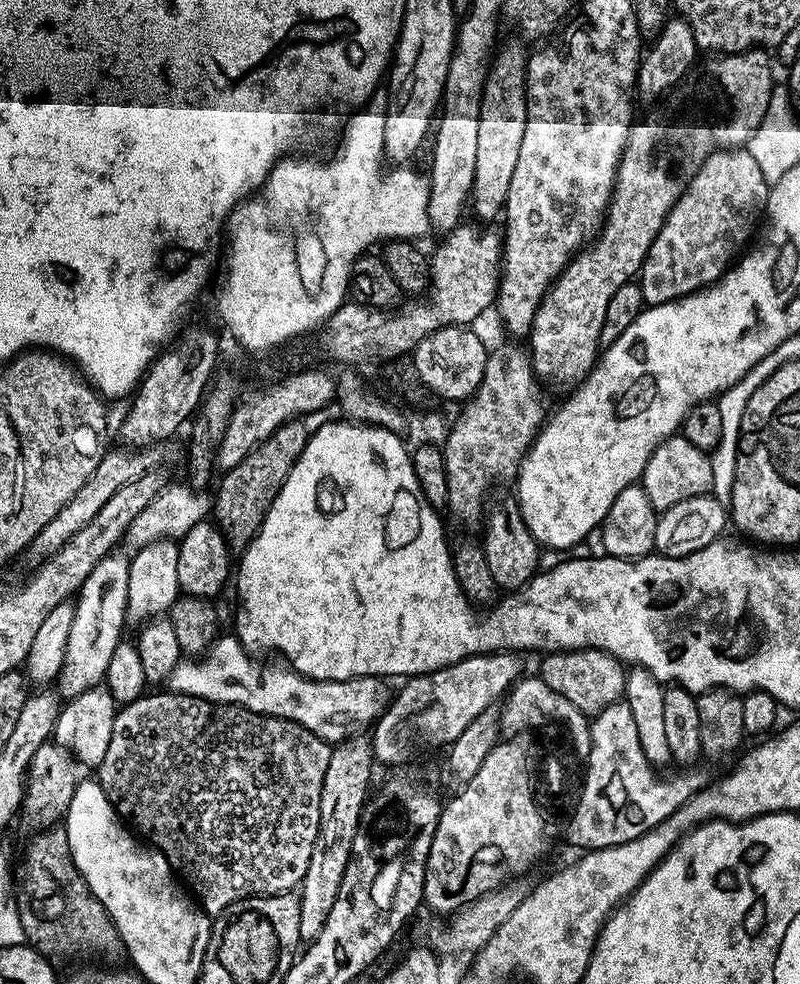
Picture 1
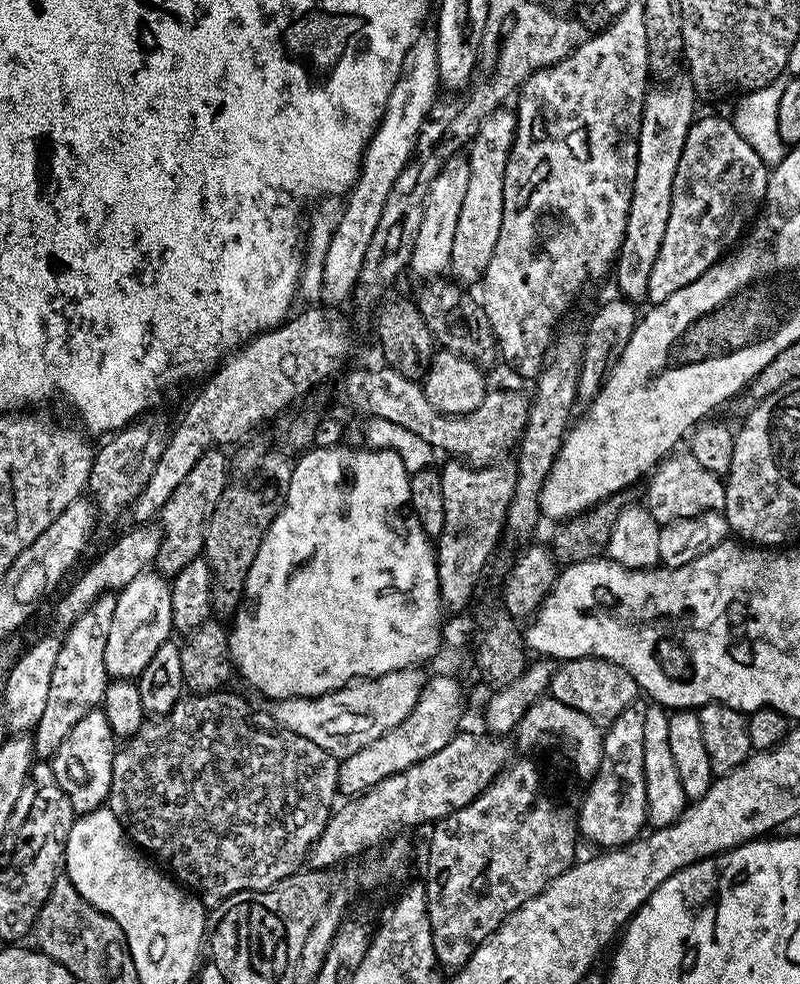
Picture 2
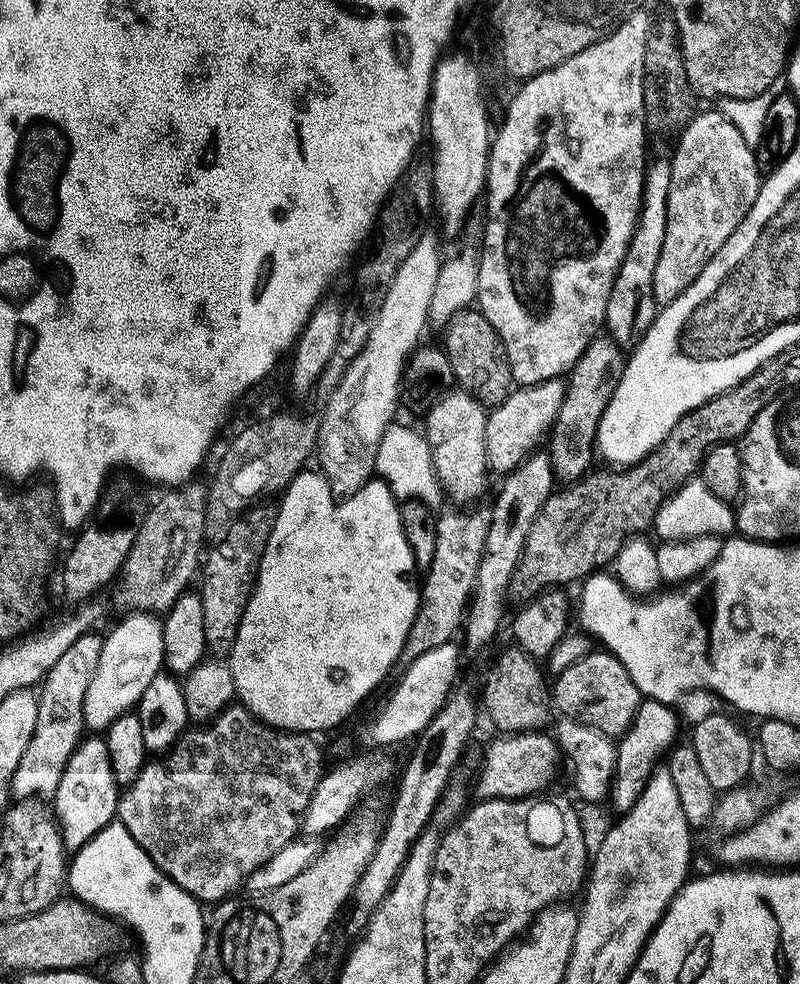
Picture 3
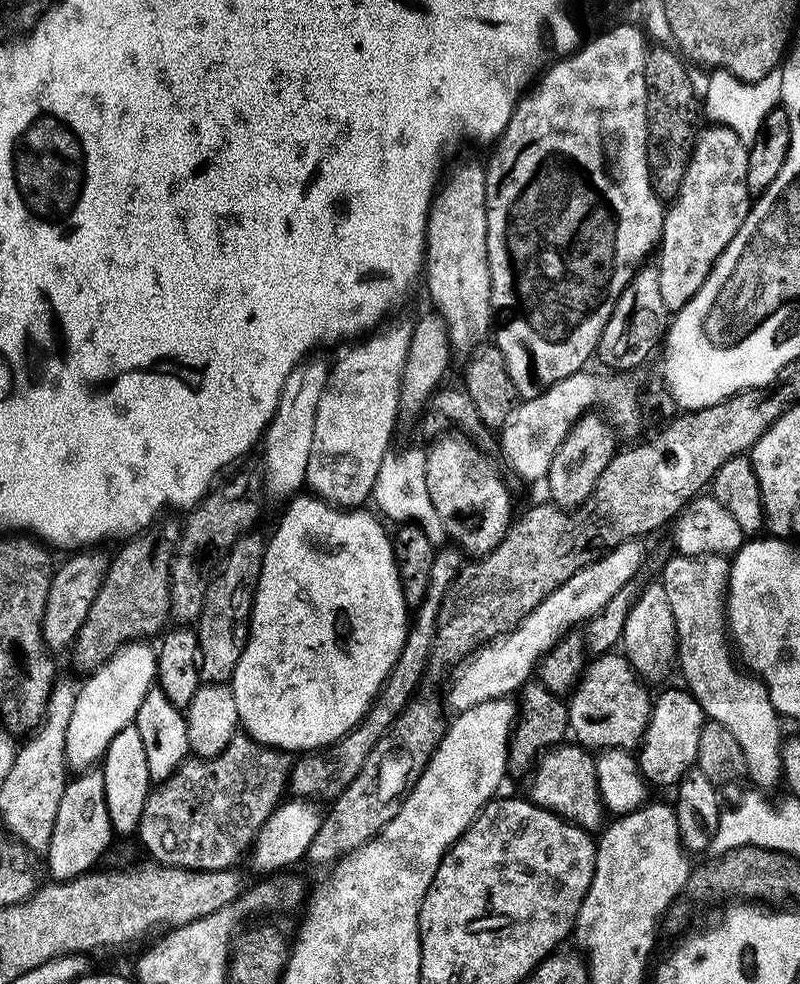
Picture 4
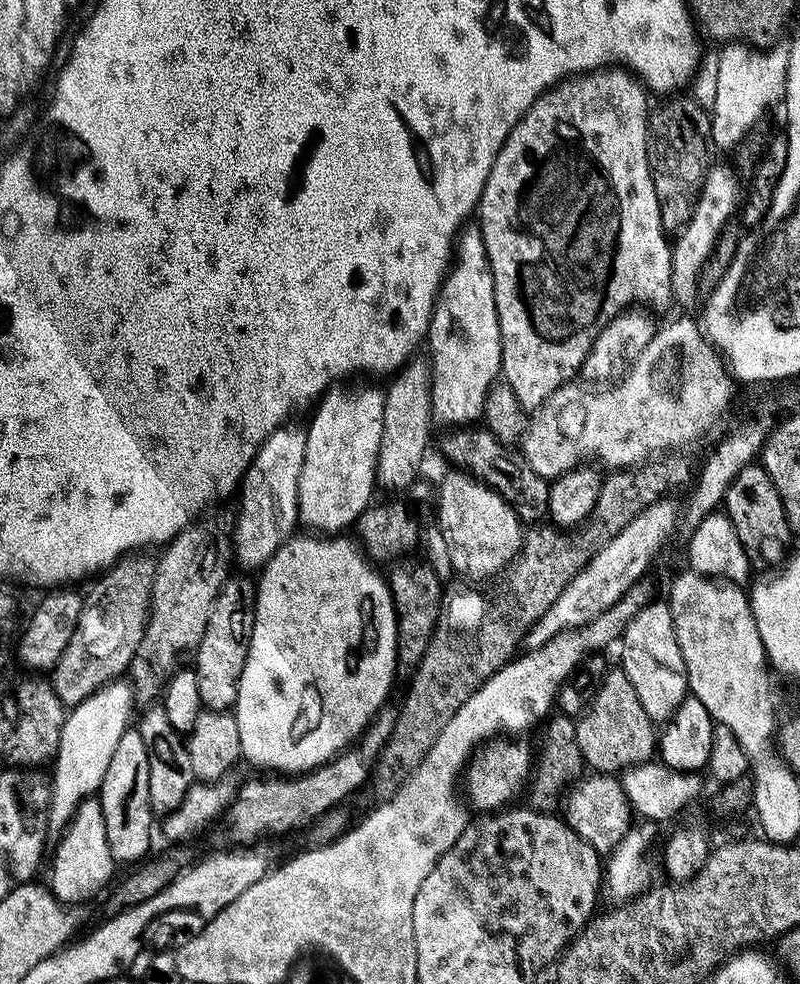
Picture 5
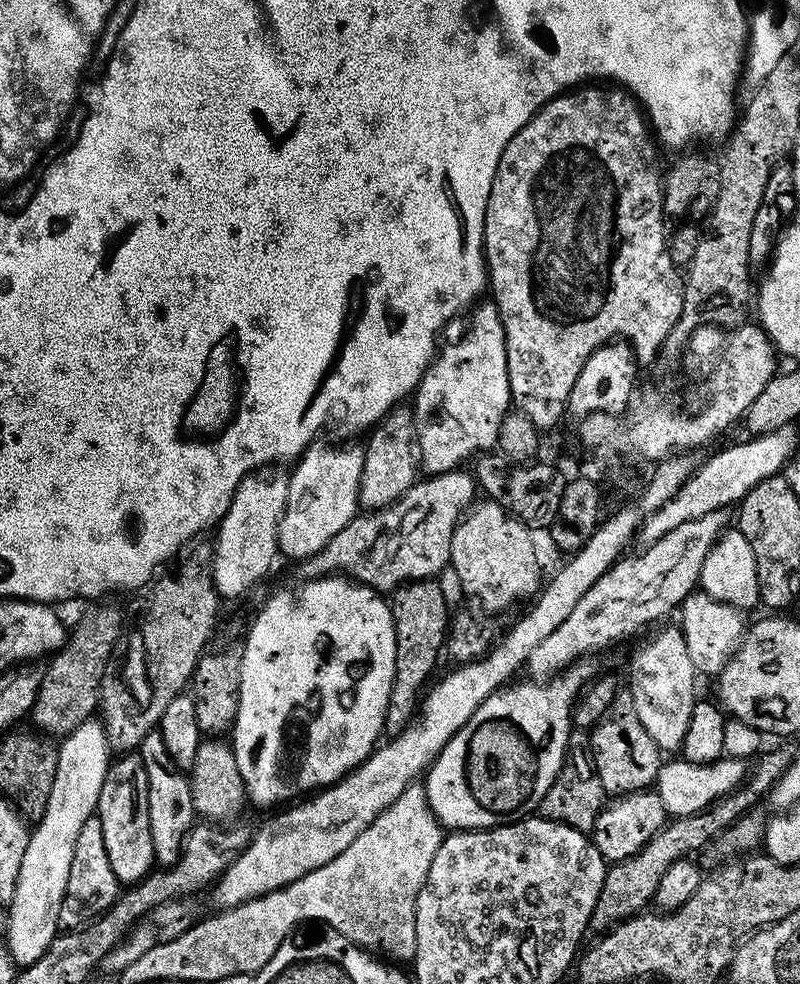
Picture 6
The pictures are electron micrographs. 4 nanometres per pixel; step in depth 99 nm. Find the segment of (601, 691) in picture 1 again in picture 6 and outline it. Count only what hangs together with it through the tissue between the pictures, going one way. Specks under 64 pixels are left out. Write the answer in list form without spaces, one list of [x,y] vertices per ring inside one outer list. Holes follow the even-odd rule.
[[[628,691],[617,692],[610,710],[590,732],[590,755],[592,767],[596,769],[596,777],[602,782],[605,793],[620,797],[629,792],[642,792],[655,785],[662,753],[660,747],[646,734],[642,722],[638,722],[638,710],[634,710],[634,702]]]

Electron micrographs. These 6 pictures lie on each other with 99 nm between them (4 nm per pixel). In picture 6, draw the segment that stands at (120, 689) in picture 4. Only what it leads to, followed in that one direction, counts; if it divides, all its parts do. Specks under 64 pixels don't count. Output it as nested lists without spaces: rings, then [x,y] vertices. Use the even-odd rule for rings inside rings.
[[[96,718],[88,720],[78,726],[78,730],[63,737],[59,750],[58,774],[54,774],[54,786],[50,786],[50,802],[46,802],[46,814],[42,814],[42,818],[35,821],[31,829],[26,855],[22,857],[22,870],[18,873],[18,890],[14,890],[12,903],[6,908],[8,953],[12,955],[12,963],[16,966],[27,966],[42,958],[52,939],[58,935],[58,909],[62,906],[62,894],[66,890],[66,882],[70,879],[70,862],[74,862],[74,842],[87,820],[97,815],[98,798],[102,794],[110,763],[110,749],[104,725]]]

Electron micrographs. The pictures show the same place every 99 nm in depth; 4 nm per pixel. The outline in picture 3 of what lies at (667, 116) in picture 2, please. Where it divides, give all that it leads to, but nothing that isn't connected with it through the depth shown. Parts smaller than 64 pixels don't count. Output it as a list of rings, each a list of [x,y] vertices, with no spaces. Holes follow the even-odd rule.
[[[667,159],[656,160],[644,170],[644,189],[640,203],[640,217],[636,220],[636,229],[630,238],[626,258],[618,266],[614,286],[606,306],[604,324],[607,335],[622,350],[631,350],[640,343],[640,339],[650,330],[658,311],[654,298],[654,266],[658,266],[658,254],[662,254],[662,242],[666,242],[666,214],[670,198],[671,163]]]

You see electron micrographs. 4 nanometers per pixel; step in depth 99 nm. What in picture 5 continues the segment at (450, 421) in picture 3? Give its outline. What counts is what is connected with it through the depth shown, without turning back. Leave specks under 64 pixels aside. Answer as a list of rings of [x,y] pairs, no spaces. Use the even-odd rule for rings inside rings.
[[[463,470],[449,471],[449,476],[440,484],[440,497],[436,500],[436,520],[442,538],[446,538],[446,547],[450,553],[453,573],[464,576],[488,576],[495,578],[507,568],[512,559],[520,553],[524,542],[525,529],[514,510],[493,488],[488,488],[480,480]]]

